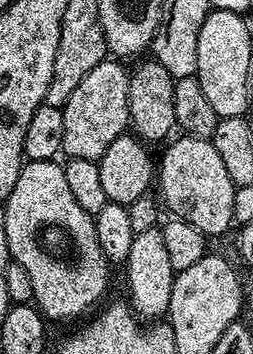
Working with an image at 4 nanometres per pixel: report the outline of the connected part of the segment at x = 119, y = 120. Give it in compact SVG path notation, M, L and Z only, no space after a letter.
M105 58L98 63L93 70L84 77L84 80L78 84L76 90L72 93L69 100L62 108L64 131L62 133L62 149L63 155L69 159L88 159L92 161L99 161L108 146L116 140L120 135L125 133L129 125L129 112L127 92L129 82L129 71L123 69L119 61Z

